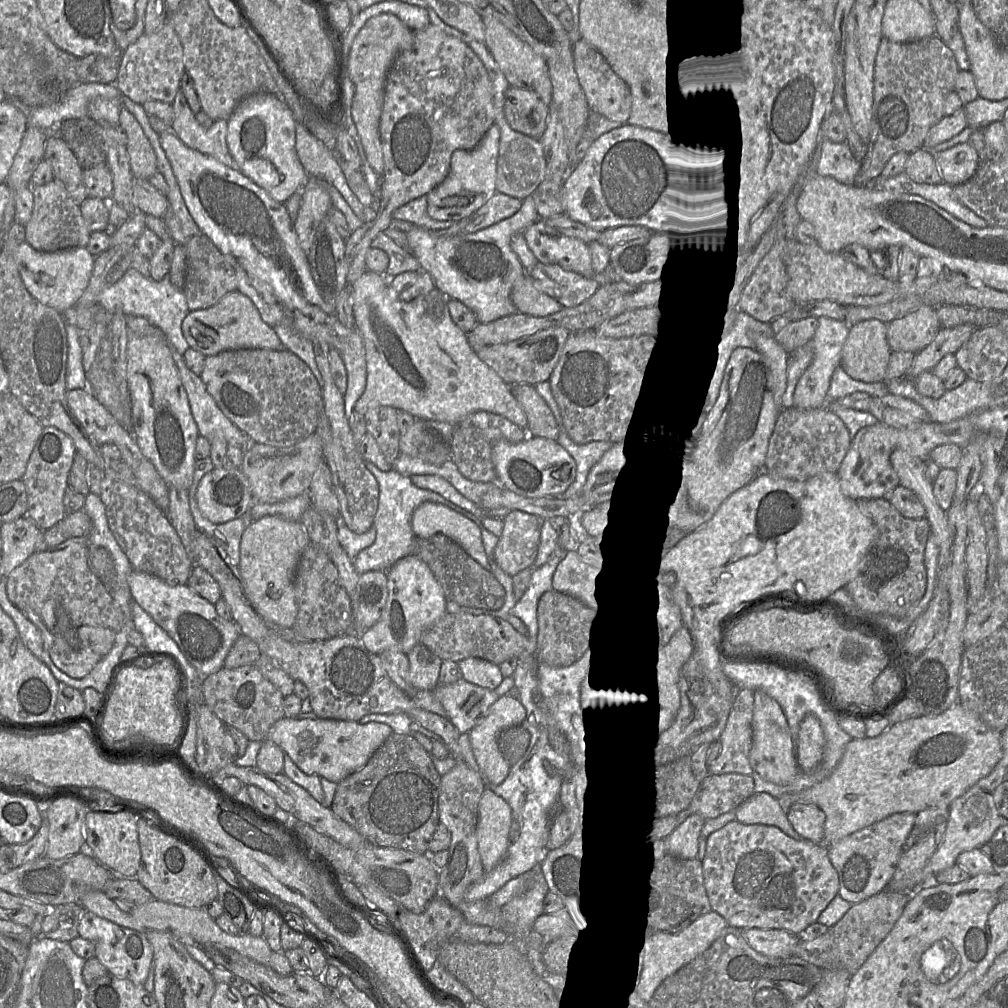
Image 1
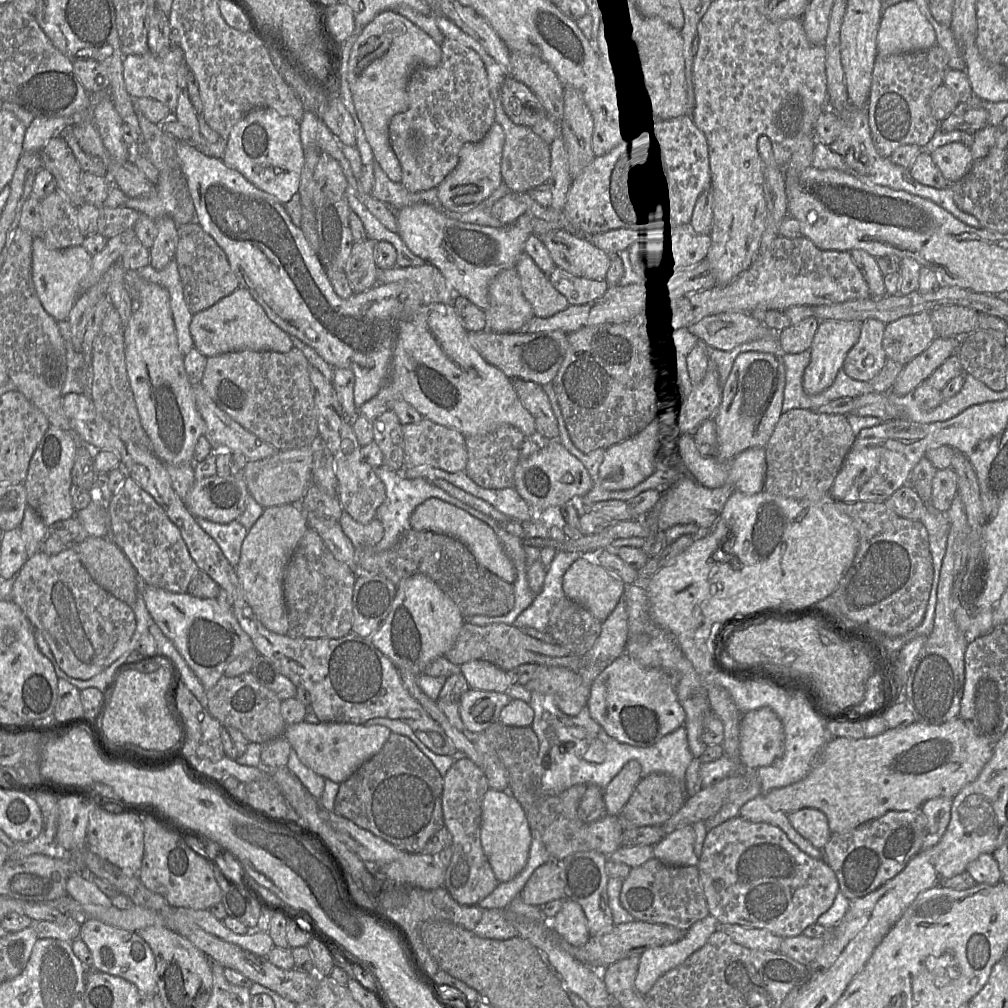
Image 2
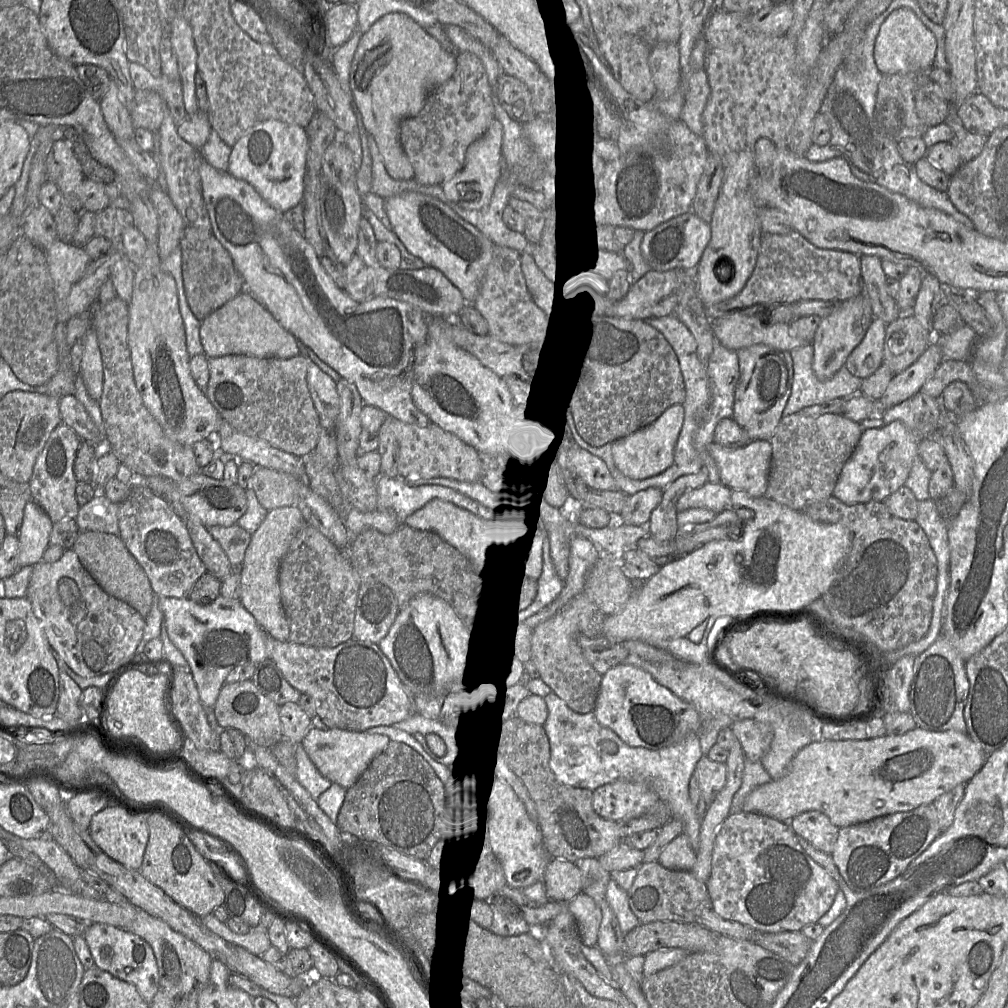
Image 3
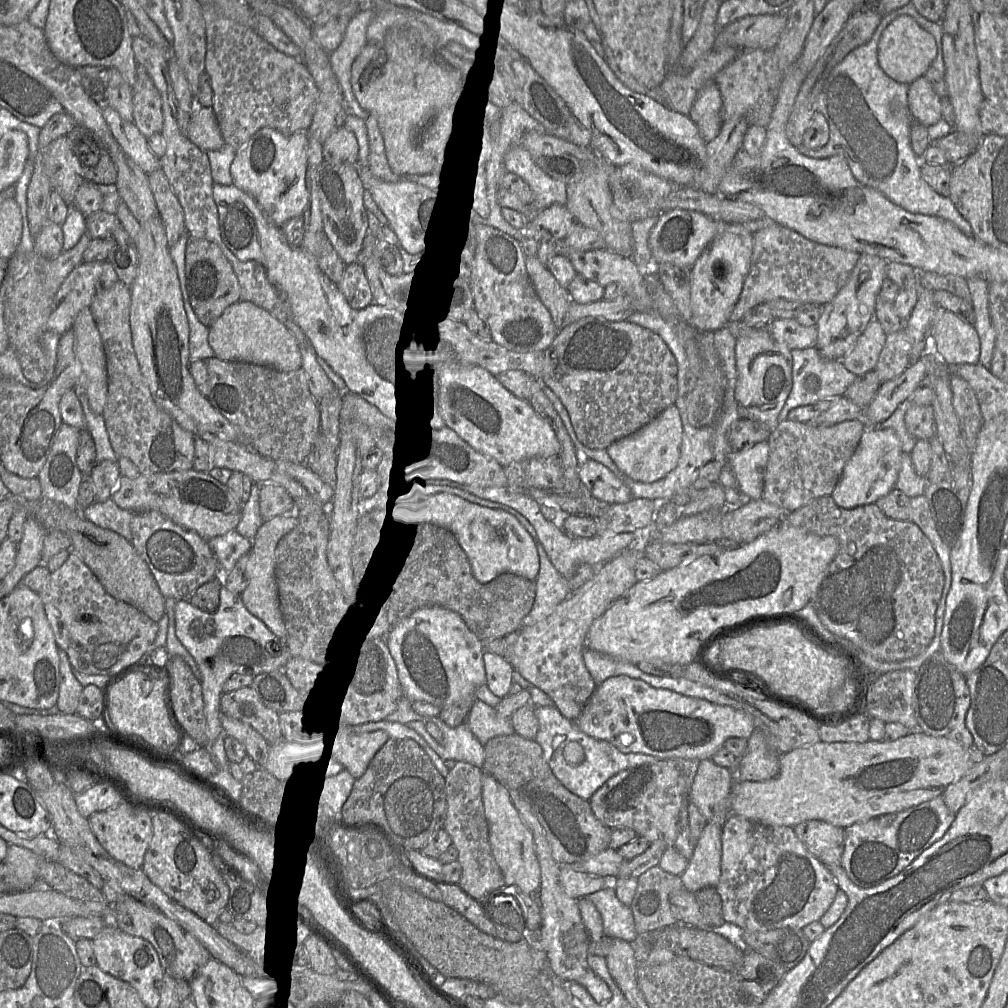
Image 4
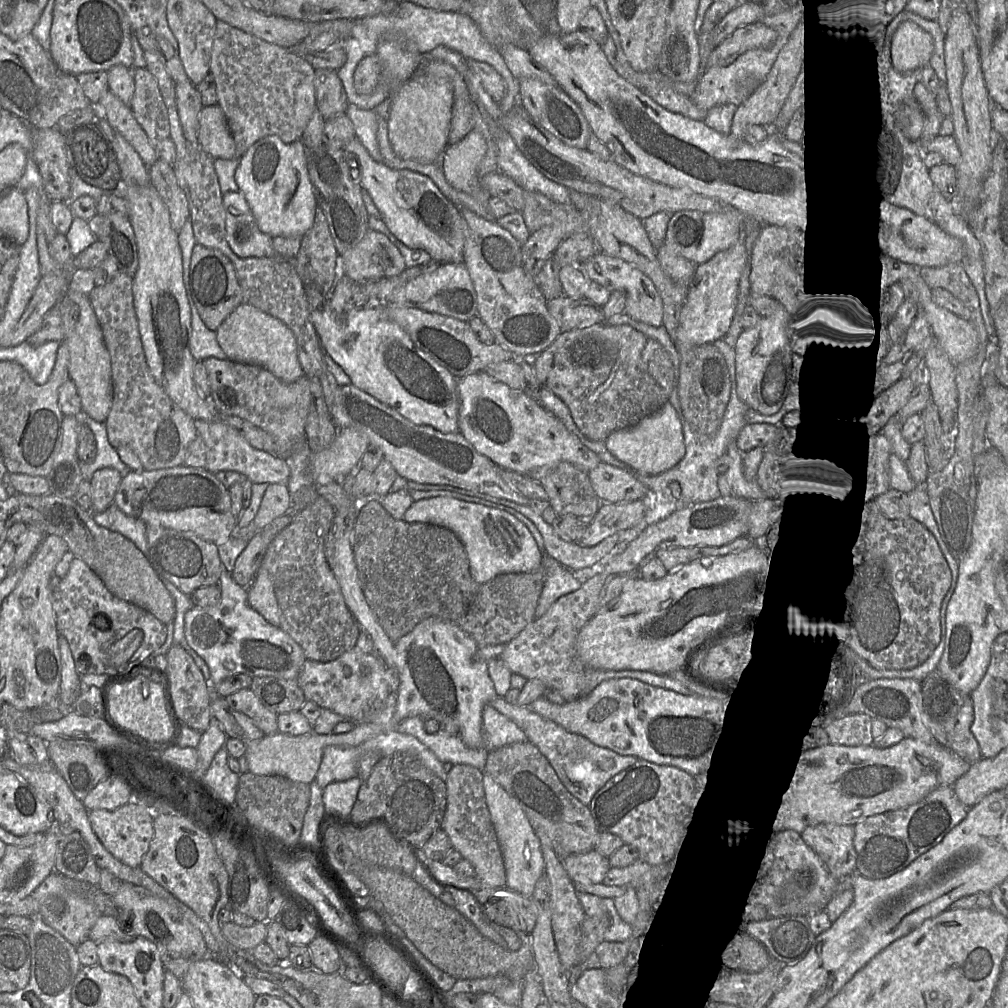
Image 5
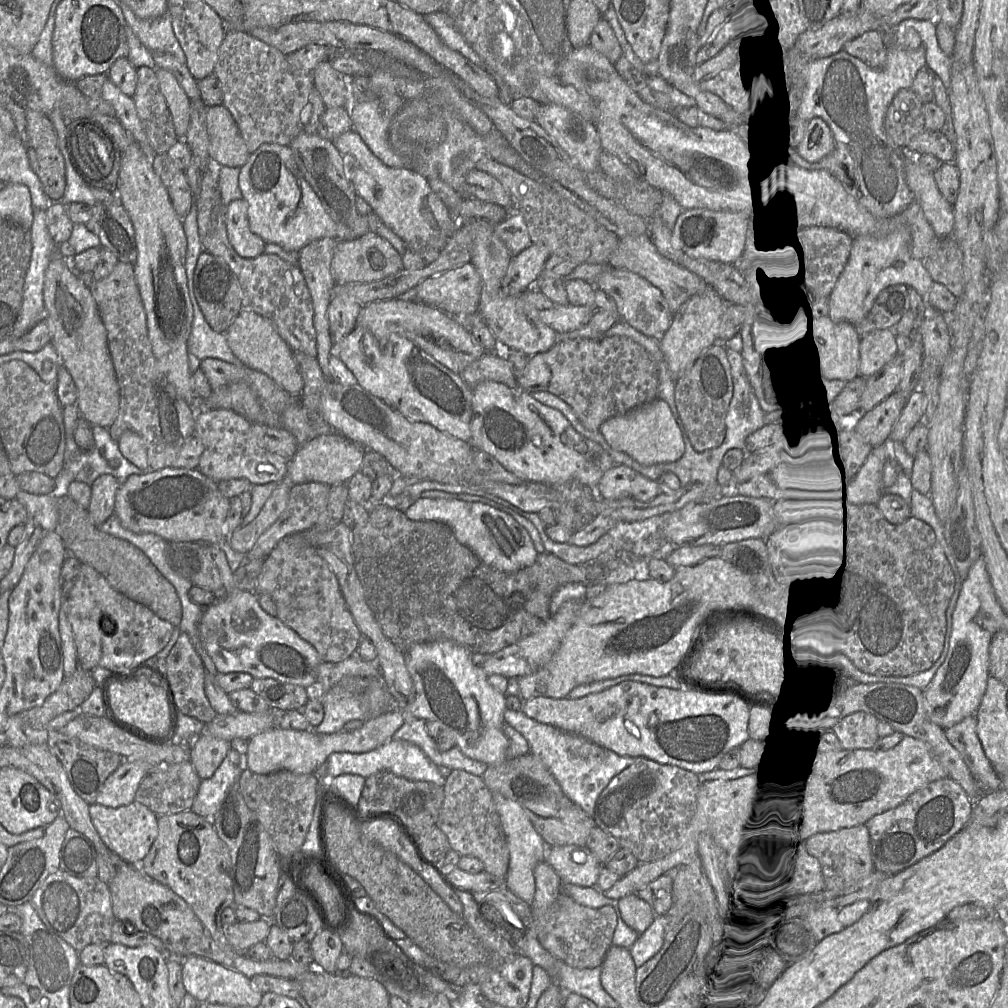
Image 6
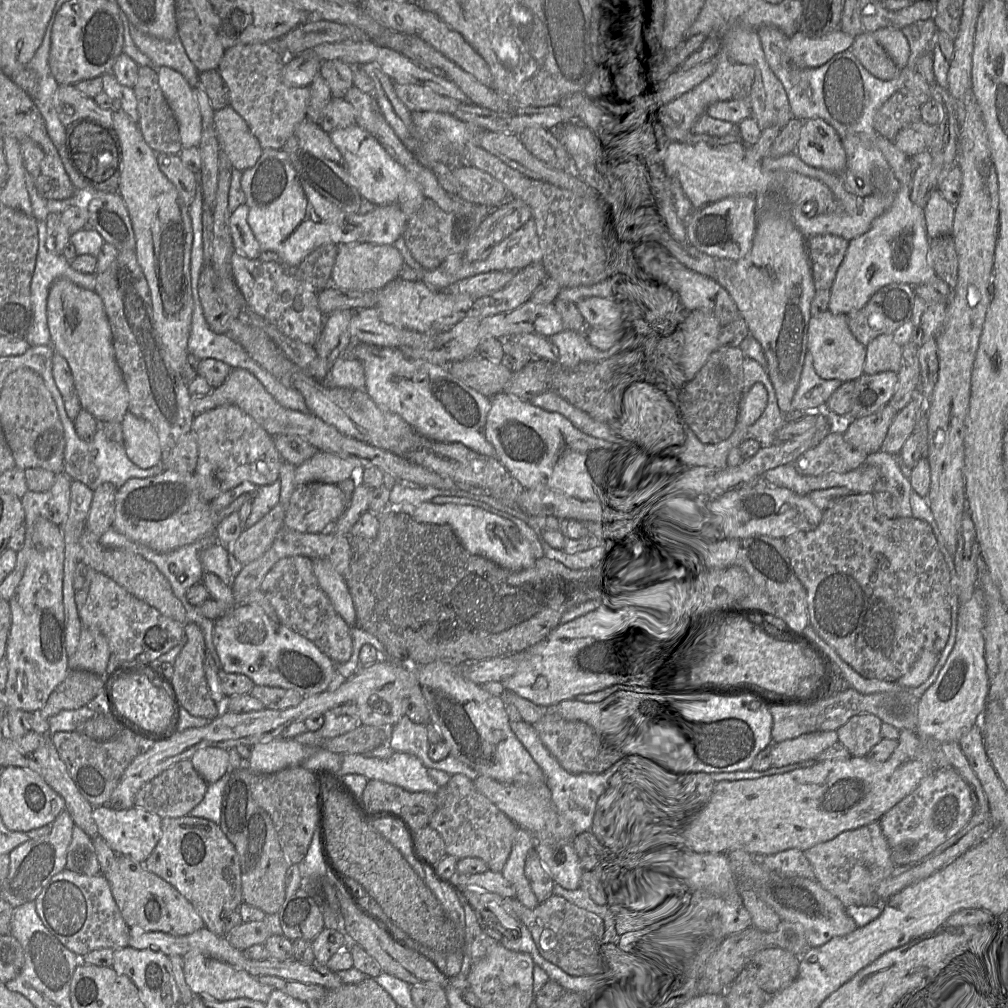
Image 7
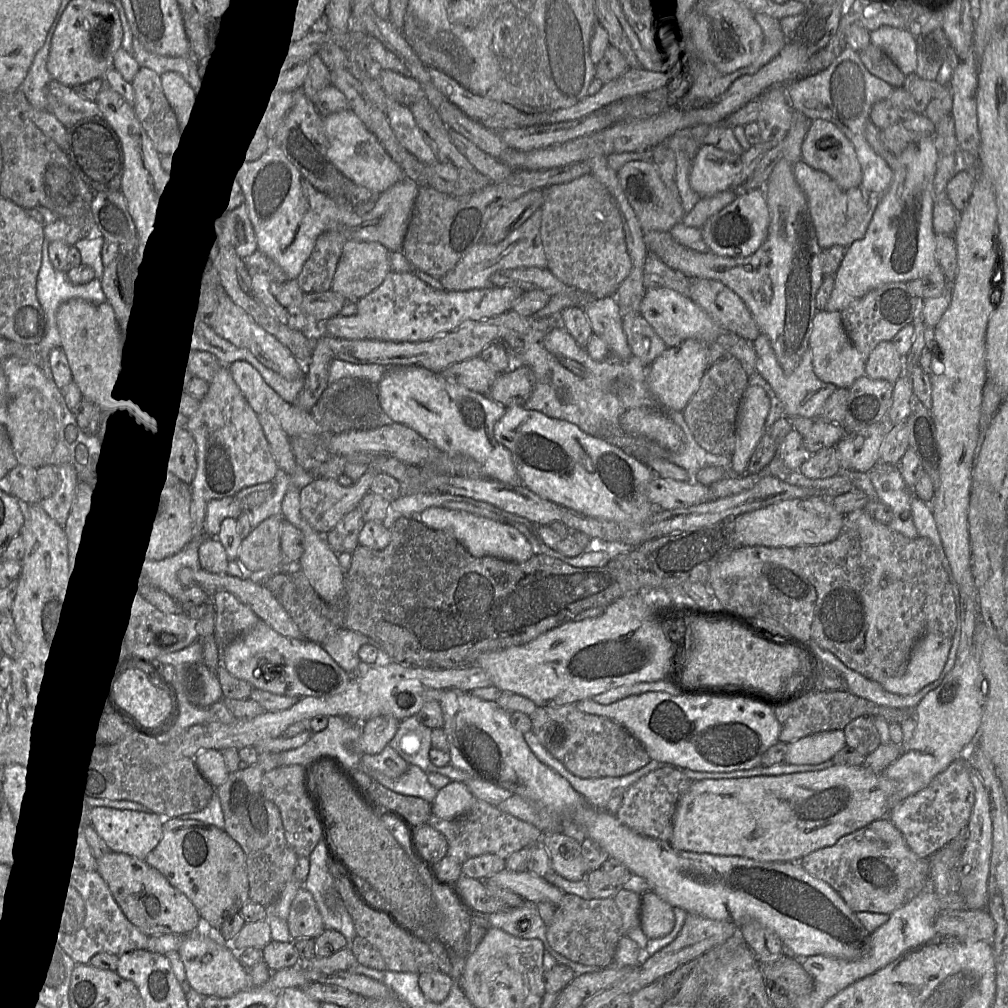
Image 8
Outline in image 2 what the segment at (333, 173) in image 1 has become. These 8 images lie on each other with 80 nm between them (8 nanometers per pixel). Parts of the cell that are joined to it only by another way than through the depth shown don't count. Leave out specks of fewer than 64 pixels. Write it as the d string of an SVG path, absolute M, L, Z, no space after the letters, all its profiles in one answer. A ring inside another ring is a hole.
M305 111L299 121L300 139L304 150L318 148L322 153L336 159L348 180L348 188L345 193L357 193L357 180L353 176L349 162L343 152L343 144L334 136L325 123L314 113Z

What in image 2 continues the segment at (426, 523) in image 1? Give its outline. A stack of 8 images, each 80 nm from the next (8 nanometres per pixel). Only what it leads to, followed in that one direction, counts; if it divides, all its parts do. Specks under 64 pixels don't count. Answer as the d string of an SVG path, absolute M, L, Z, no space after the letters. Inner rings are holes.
M430 498L414 509L410 516L410 525L416 531L431 531L457 539L468 548L483 567L513 586L514 606L507 614L499 617L469 617L467 621L470 623L476 625L489 625L492 623L513 625L519 615L531 605L533 596L526 576L528 567L526 567L526 570L517 570L515 568L506 555L498 536L484 521L441 499Z

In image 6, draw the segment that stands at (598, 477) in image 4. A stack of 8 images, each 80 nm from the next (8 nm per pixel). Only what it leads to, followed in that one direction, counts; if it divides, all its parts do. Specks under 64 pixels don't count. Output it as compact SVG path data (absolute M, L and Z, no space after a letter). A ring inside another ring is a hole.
M623 465L607 470L596 487L596 493L603 499L633 499L640 502L649 502L663 491L659 481L650 480Z

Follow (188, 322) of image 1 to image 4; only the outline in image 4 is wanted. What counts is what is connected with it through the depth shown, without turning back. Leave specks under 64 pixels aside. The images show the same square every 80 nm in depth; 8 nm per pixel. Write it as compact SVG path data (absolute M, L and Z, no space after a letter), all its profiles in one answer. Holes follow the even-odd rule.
M239 300L228 306L209 327L208 342L215 357L269 366L283 372L301 368L301 354L293 334L267 310Z

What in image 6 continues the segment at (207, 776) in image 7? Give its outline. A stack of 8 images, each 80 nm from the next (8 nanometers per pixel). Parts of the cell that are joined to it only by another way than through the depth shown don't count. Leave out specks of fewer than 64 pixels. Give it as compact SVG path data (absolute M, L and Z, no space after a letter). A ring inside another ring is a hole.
M200 734L190 744L190 762L204 780L213 776L228 754L230 742L209 734Z

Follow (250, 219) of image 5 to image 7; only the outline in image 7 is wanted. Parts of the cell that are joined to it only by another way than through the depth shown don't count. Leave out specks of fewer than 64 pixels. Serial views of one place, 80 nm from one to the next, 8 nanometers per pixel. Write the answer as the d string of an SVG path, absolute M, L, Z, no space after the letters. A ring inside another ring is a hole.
M245 203L229 215L230 235L234 252L248 259L256 259L261 253L261 248L248 224L248 212L249 207Z

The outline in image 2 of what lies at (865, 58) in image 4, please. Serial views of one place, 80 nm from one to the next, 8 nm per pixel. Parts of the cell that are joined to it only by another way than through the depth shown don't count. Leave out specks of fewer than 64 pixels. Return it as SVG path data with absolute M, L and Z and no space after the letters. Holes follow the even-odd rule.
M851 103L837 114L840 121L840 133L830 145L817 142L814 147L812 165L817 169L837 169L846 172L863 183L902 190L910 194L928 199L951 213L966 225L979 229L983 228L979 220L971 214L962 211L955 203L951 186L943 189L933 188L916 181L908 168L894 164L890 157L882 157L877 152L871 137L869 118L866 107L855 107Z

